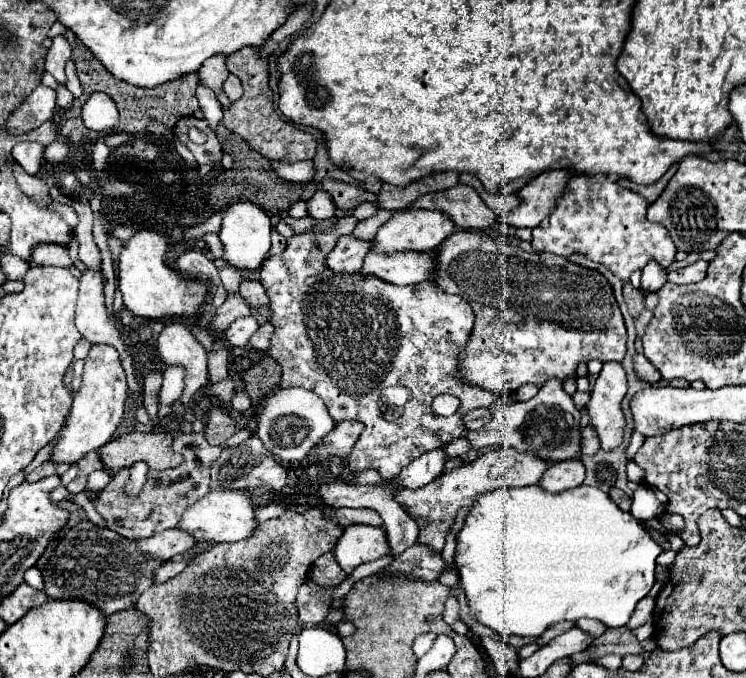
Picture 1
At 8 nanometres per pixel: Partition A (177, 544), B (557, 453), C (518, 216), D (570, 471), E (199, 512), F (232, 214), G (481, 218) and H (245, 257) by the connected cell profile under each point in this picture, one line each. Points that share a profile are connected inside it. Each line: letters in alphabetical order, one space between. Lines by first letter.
A
B
C
D
E
F H
G

